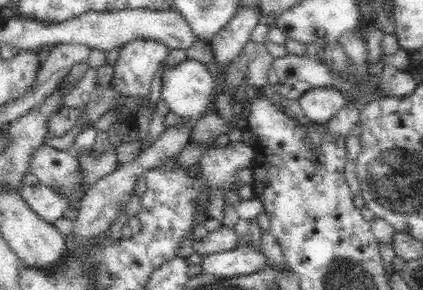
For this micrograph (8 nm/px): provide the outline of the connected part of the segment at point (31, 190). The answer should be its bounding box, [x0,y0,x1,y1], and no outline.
[18,184,69,225]

